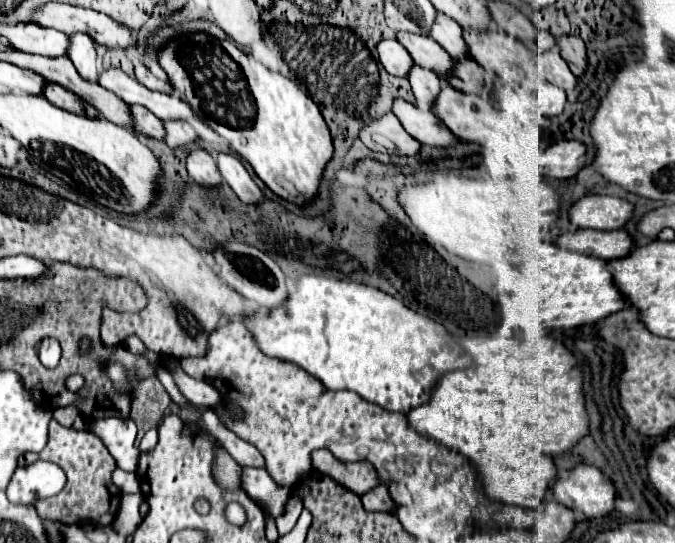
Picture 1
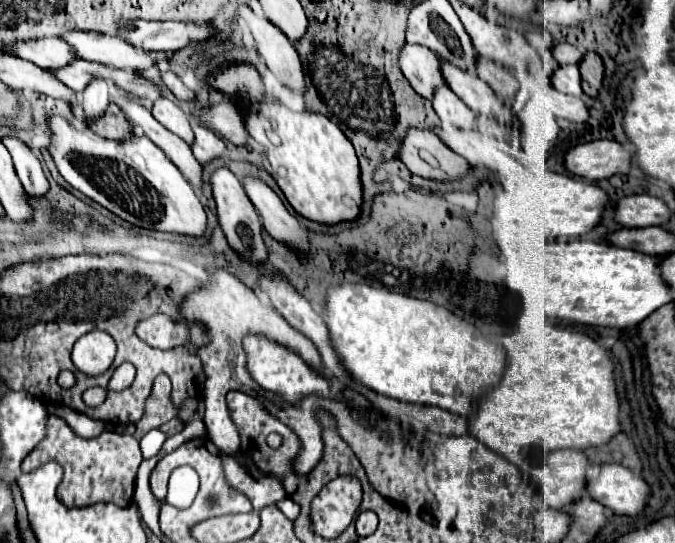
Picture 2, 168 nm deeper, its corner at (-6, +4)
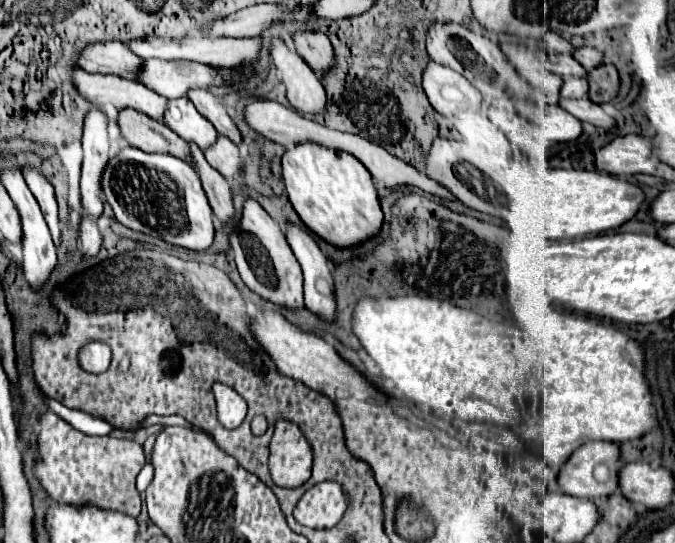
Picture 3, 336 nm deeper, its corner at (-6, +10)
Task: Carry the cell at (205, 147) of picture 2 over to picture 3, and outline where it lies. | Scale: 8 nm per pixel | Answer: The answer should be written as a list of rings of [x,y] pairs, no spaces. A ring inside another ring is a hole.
[[[222,135],[210,149],[206,149],[204,157],[226,179],[234,179],[244,169],[240,149],[230,139],[226,139]]]

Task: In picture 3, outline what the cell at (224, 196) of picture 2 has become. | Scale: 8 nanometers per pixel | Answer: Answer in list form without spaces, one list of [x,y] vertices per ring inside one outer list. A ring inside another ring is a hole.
[[[244,201],[244,215],[240,221],[240,233],[230,235],[234,259],[240,271],[242,281],[262,299],[288,307],[292,311],[300,311],[304,307],[304,293],[302,293],[302,269],[286,241],[284,231],[280,225],[254,201]]]

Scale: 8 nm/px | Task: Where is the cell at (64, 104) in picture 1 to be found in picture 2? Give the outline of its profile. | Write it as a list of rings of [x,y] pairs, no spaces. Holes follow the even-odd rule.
[[[114,103],[108,105],[106,113],[98,119],[92,119],[92,121],[86,121],[88,123],[88,129],[94,131],[96,135],[102,135],[102,137],[112,137],[112,139],[122,139],[122,135],[126,135],[126,131],[132,131],[130,123],[126,123],[126,117],[122,115],[122,111],[118,111],[118,107]]]

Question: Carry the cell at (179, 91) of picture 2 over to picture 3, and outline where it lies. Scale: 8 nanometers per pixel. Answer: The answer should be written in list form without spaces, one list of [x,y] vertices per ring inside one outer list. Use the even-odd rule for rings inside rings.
[[[196,89],[196,91],[190,91],[188,93],[188,99],[194,103],[194,107],[208,119],[212,121],[212,125],[218,129],[220,135],[228,137],[232,143],[236,145],[242,145],[242,135],[236,127],[236,123],[232,121],[232,117],[228,115],[226,107],[210,93],[210,91],[204,91],[204,89]]]

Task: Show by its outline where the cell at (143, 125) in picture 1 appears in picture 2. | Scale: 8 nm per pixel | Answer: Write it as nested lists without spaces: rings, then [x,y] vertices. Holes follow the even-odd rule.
[[[164,97],[156,99],[154,105],[152,105],[152,115],[154,115],[154,119],[156,119],[158,123],[162,123],[168,131],[176,133],[180,139],[184,139],[186,143],[190,143],[190,139],[192,139],[190,123],[188,123],[184,111],[182,111],[178,105],[174,105],[170,99],[164,99]]]

